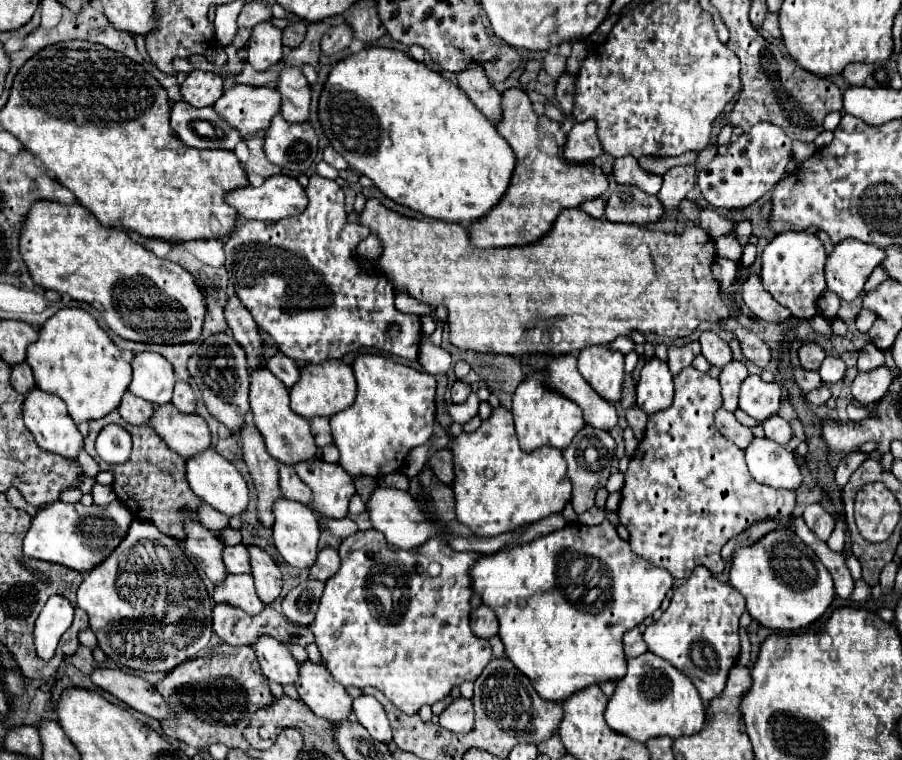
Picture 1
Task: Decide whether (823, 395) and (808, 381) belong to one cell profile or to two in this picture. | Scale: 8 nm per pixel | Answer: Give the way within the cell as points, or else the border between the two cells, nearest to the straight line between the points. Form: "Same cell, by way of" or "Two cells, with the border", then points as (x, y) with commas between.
Two cells, with the border (805, 394), (808, 394), (809, 392), (815, 390), (819, 390), (819, 388), (823, 387), (823, 385)

